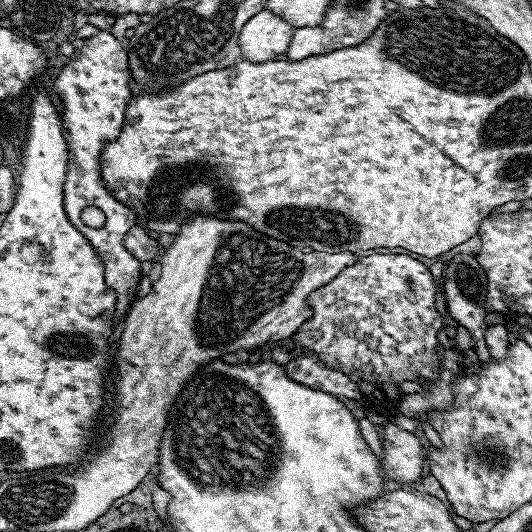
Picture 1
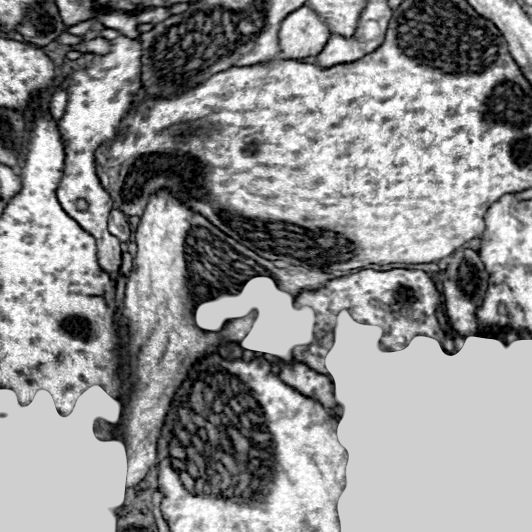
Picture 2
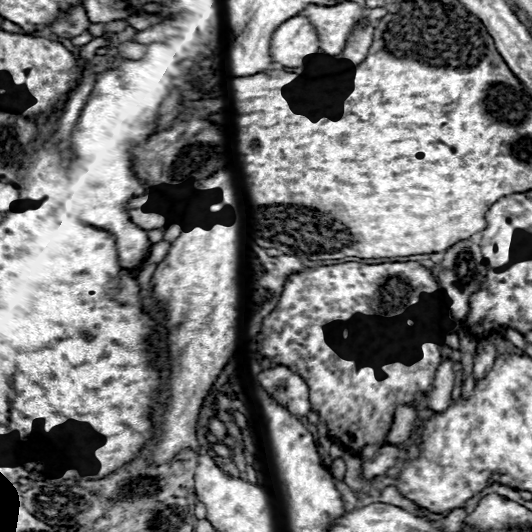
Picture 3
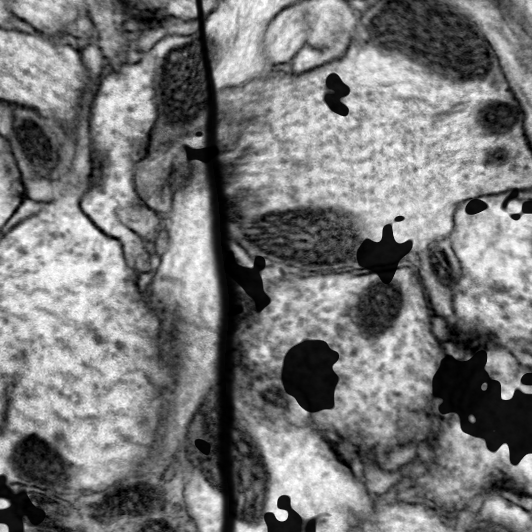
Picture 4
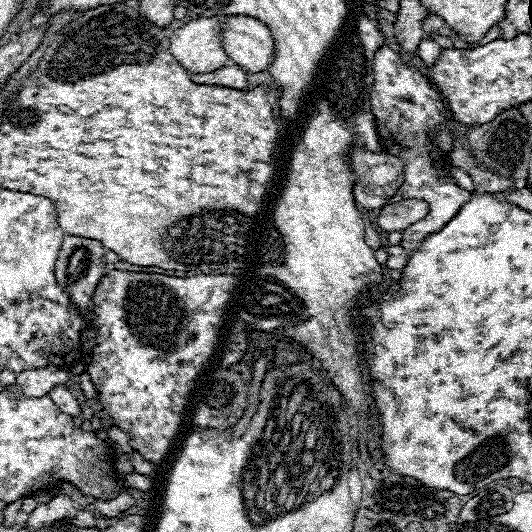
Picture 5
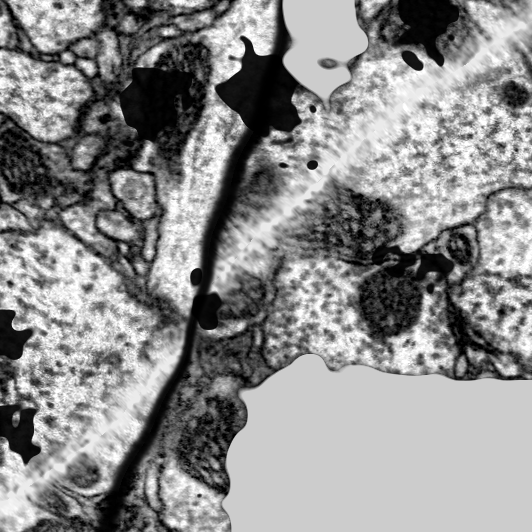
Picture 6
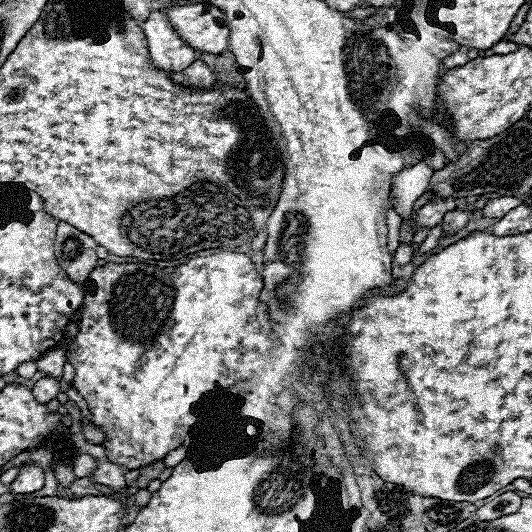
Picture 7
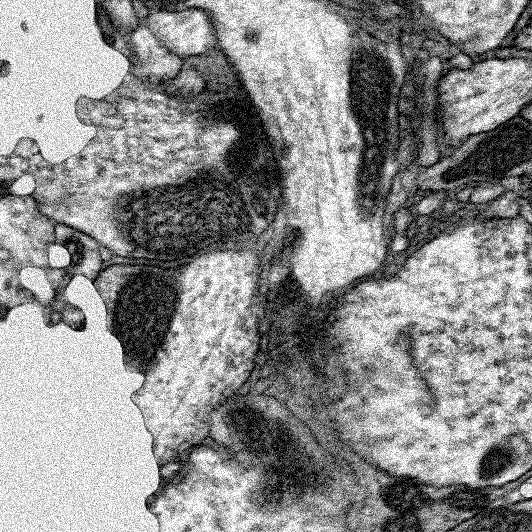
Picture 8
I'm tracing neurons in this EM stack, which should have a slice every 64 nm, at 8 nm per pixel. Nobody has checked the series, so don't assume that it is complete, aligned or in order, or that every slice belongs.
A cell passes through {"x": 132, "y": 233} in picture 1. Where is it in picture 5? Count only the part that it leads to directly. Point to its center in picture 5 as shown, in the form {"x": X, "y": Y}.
{"x": 397, "y": 216}

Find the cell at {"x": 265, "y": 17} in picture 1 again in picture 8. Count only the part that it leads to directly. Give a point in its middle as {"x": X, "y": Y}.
{"x": 186, "y": 32}

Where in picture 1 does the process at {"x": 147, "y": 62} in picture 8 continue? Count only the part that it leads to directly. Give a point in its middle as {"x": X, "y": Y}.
{"x": 304, "y": 6}

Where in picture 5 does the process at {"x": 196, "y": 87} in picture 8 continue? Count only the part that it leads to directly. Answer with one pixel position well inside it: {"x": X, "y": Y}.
{"x": 230, "y": 76}

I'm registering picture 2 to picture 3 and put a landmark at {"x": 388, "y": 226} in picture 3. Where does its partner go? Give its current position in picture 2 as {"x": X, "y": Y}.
{"x": 400, "y": 235}

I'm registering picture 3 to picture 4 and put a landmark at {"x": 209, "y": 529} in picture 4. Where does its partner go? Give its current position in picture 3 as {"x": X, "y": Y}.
{"x": 219, "y": 514}

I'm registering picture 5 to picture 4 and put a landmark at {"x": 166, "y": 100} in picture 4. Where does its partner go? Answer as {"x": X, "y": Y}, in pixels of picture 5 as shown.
{"x": 359, "y": 79}

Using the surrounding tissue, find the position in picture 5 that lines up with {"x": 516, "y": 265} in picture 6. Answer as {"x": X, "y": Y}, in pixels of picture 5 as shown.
{"x": 21, "y": 277}

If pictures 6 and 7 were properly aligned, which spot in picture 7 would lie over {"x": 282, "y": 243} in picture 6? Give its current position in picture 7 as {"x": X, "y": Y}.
{"x": 242, "y": 249}

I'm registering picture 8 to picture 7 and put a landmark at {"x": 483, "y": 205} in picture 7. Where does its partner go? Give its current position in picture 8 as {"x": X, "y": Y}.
{"x": 472, "y": 192}

